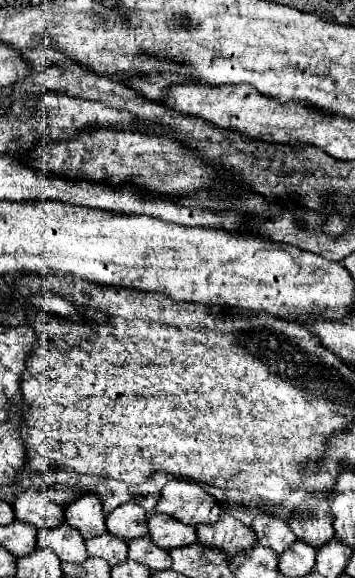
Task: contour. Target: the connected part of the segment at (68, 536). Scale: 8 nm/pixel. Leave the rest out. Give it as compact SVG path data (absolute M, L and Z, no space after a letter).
M66 522L50 530L40 530L38 546L54 550L62 562L84 562L88 558L84 538Z

